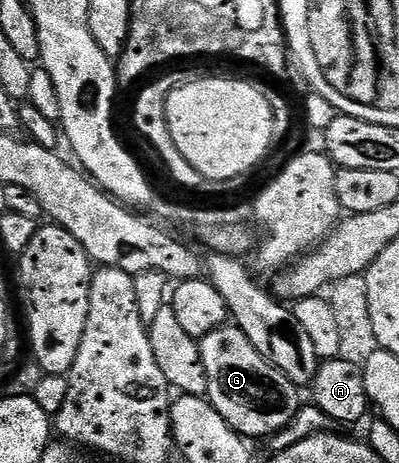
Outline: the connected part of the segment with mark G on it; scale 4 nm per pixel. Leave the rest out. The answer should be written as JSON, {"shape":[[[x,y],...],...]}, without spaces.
{"shape":[[[237,325],[220,326],[215,332],[199,339],[199,345],[203,368],[207,372],[209,403],[213,405],[215,412],[219,412],[219,416],[223,416],[223,420],[227,420],[227,424],[235,433],[246,440],[269,438],[272,434],[277,434],[280,430],[285,430],[288,426],[292,427],[296,423],[297,414],[303,405],[302,391],[287,375],[279,372],[279,368],[275,368],[267,358],[263,357],[259,348],[255,348],[255,344],[247,340],[247,336]]]}

